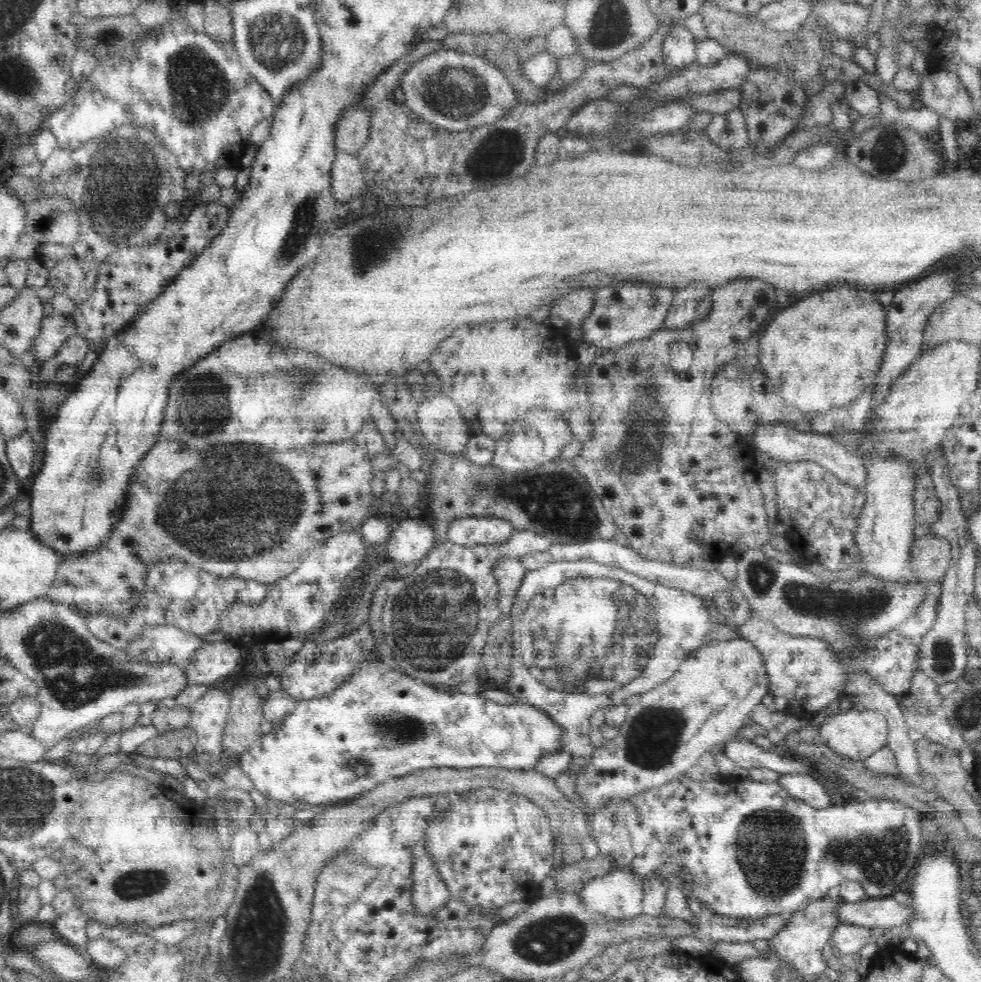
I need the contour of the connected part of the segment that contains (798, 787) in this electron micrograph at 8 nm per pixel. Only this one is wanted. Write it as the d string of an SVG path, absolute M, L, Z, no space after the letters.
M785 774L779 778L782 788L785 788L794 798L808 803L814 808L826 808L832 804L832 796L818 779L806 774Z

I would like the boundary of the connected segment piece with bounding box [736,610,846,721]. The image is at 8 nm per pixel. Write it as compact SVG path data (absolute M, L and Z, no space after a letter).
M753 610L748 620L736 627L739 636L750 641L762 655L762 663L768 677L767 693L762 703L770 710L810 721L830 702L838 701L842 697L846 670L842 670L842 666L838 664L838 660L826 647L824 641L780 632L772 623L765 622Z

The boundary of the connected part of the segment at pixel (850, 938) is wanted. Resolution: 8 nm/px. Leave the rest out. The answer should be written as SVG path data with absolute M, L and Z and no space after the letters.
M838 924L829 945L836 947L840 954L854 955L861 948L873 945L876 931L853 924Z

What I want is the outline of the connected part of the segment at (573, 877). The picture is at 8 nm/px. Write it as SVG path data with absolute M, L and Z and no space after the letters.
M611 851L599 853L596 858L582 859L571 865L559 865L555 874L555 890L580 892L589 881L615 869Z

